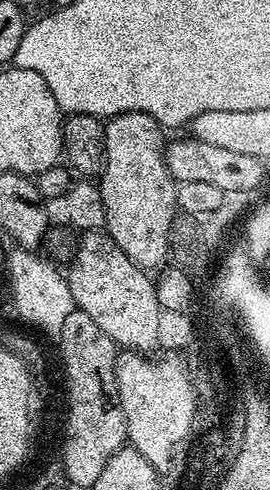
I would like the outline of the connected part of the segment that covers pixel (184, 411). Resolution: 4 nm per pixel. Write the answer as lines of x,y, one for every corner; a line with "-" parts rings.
123,349
114,365
114,385
118,387
118,404
124,412
129,445
156,472
177,473
194,418
194,404
181,366
176,361
152,366
145,353

